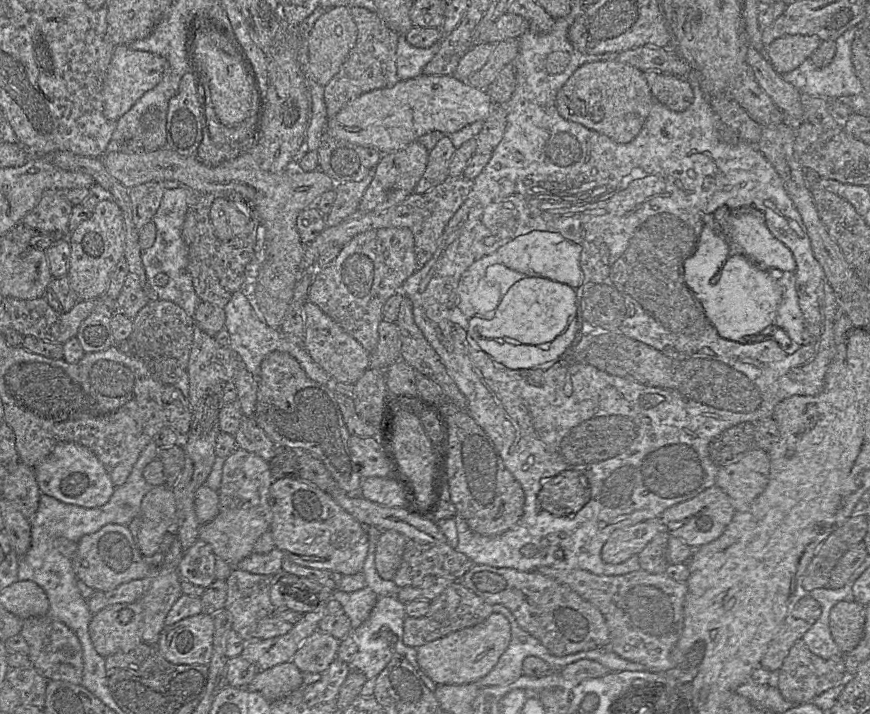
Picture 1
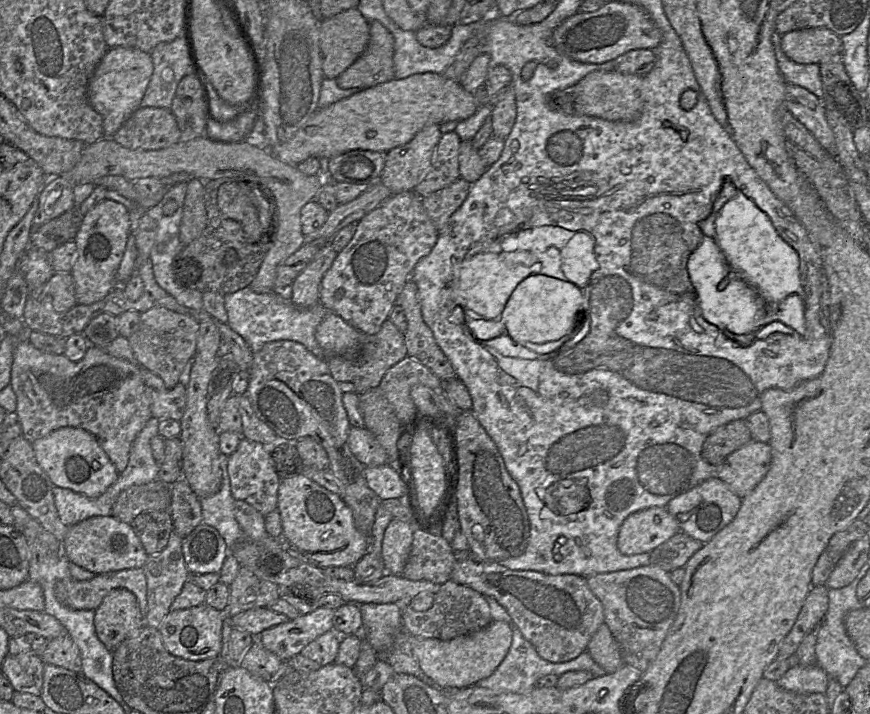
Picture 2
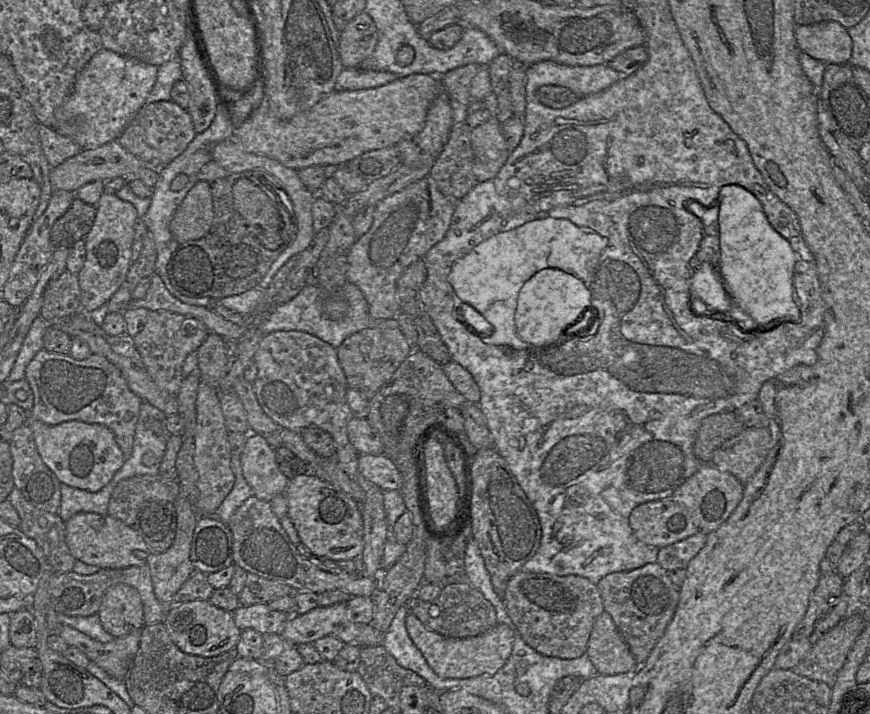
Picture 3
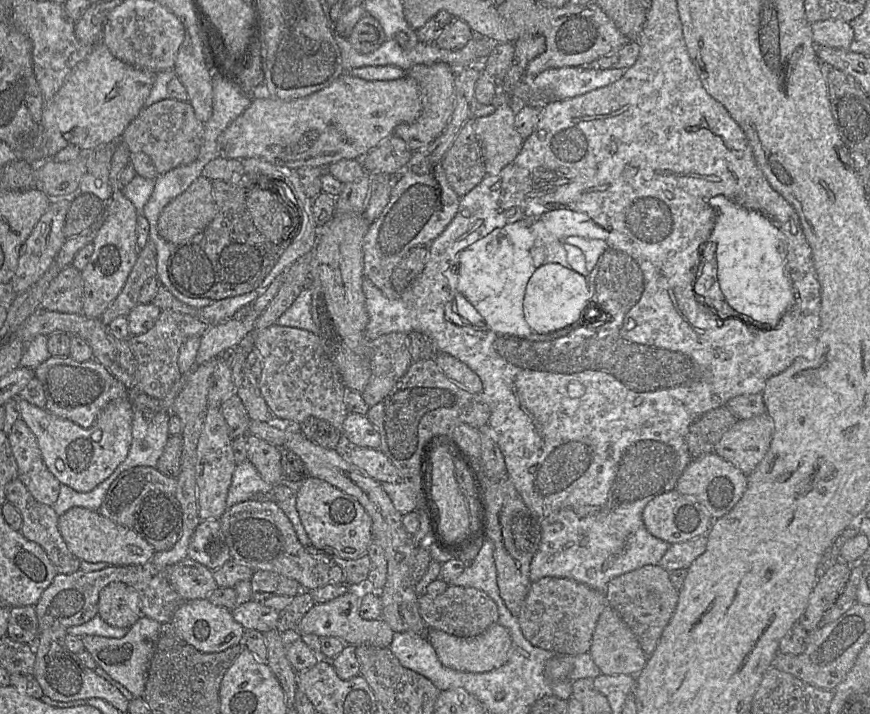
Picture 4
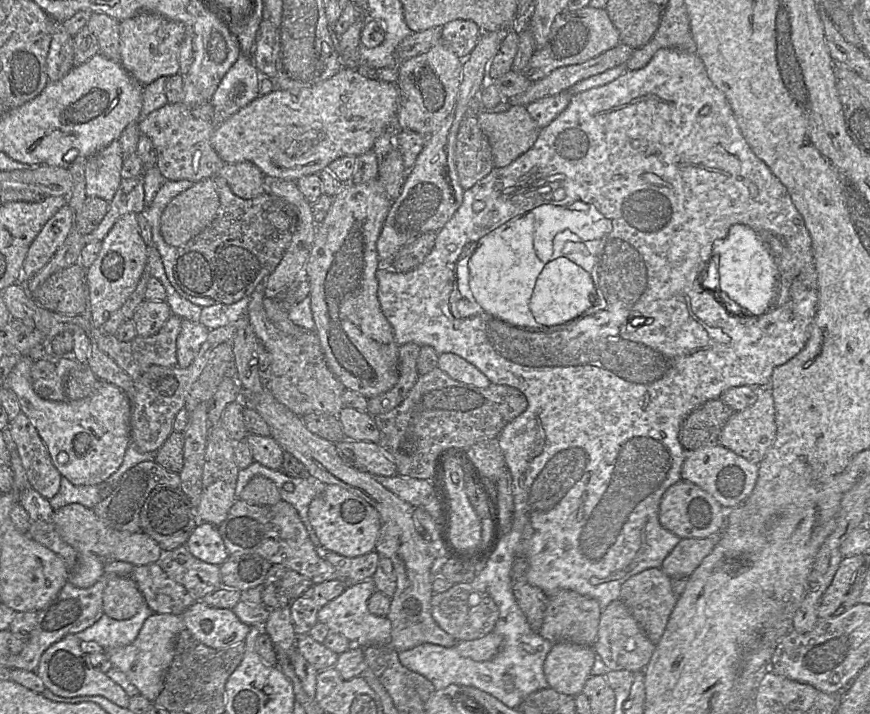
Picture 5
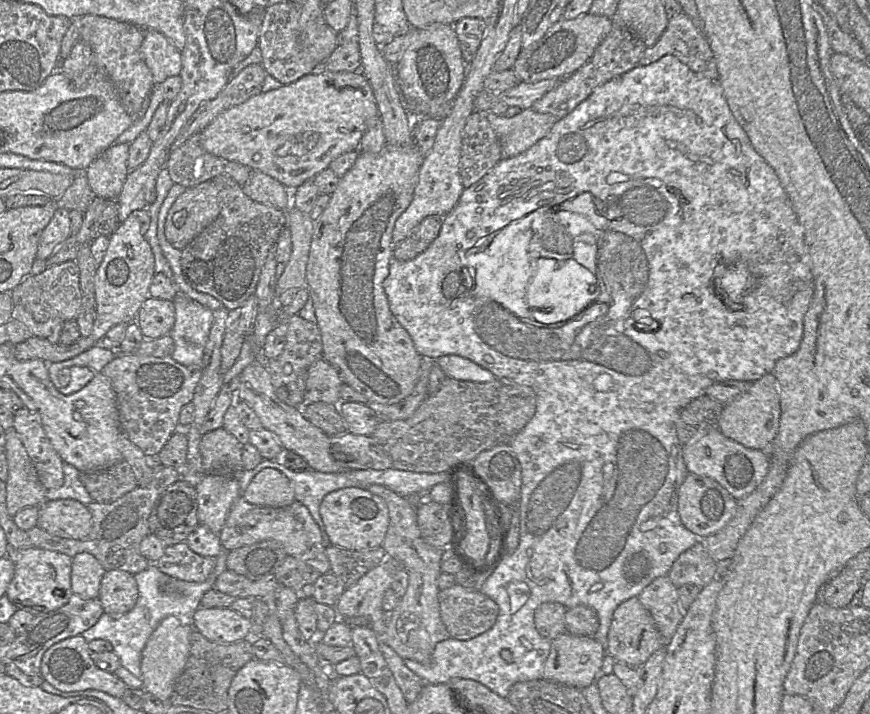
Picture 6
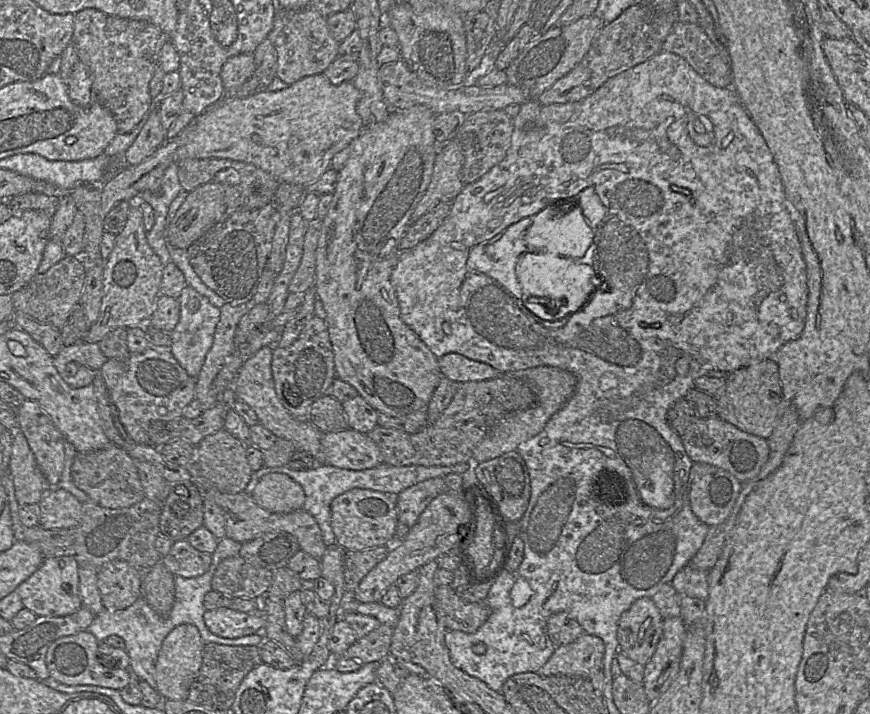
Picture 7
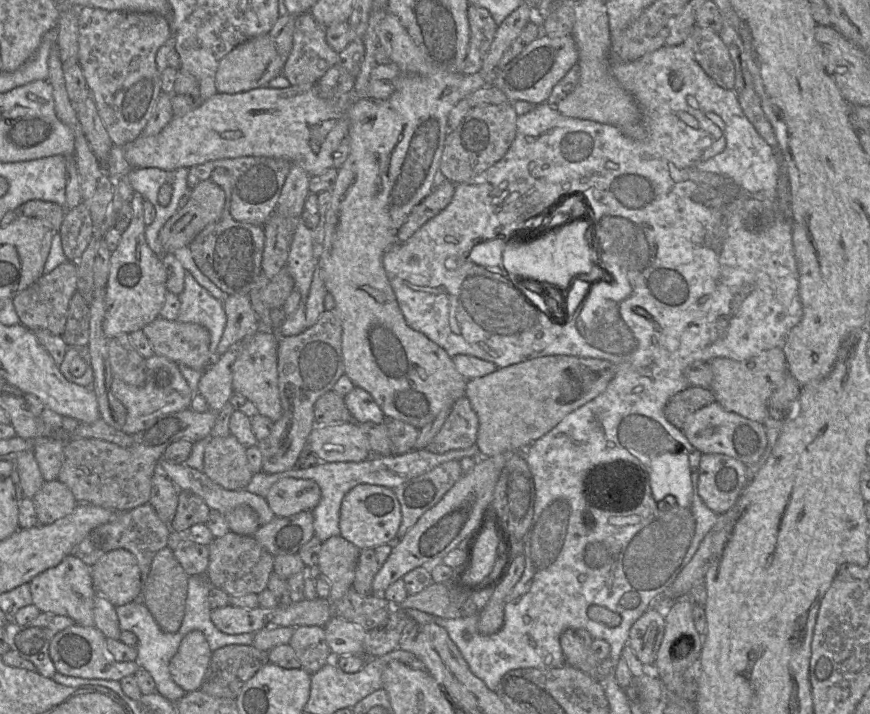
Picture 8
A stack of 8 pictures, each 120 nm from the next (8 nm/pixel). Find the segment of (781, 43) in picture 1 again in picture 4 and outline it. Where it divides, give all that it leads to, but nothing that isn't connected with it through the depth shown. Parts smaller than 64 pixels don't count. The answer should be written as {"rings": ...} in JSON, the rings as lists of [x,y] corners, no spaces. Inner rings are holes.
{"rings":[[[827,19],[810,24],[816,47],[849,49],[854,34],[848,22]]]}

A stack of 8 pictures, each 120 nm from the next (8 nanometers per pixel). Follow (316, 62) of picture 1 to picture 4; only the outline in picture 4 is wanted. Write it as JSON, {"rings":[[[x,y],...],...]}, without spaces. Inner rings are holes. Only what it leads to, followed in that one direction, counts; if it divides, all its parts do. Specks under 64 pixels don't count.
{"rings":[[[364,15],[354,26],[347,39],[360,54],[377,50],[385,41],[385,34],[380,23],[370,15]]]}

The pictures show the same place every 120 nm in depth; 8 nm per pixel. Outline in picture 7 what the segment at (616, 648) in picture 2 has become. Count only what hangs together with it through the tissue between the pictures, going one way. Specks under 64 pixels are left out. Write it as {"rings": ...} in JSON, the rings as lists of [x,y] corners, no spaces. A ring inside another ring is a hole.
{"rings":[[[637,599],[619,619],[619,653],[644,666],[656,650],[663,625],[664,618],[652,599]]]}

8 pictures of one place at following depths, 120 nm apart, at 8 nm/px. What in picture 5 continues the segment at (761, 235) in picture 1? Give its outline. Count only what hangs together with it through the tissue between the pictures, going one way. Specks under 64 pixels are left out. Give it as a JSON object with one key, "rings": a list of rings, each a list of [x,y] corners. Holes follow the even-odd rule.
{"rings":[[[746,225],[730,227],[725,238],[713,243],[719,255],[719,287],[749,314],[759,316],[774,304],[778,292],[778,270],[774,259],[759,234]]]}

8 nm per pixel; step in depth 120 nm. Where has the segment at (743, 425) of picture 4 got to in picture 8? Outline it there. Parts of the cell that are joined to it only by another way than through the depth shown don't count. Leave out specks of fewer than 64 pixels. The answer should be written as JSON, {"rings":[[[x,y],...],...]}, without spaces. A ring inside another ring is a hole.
{"rings":[[[782,346],[762,351],[743,361],[718,357],[707,363],[713,373],[710,389],[714,395],[714,401],[727,411],[762,424],[766,417],[768,399],[783,384],[788,374]]]}

